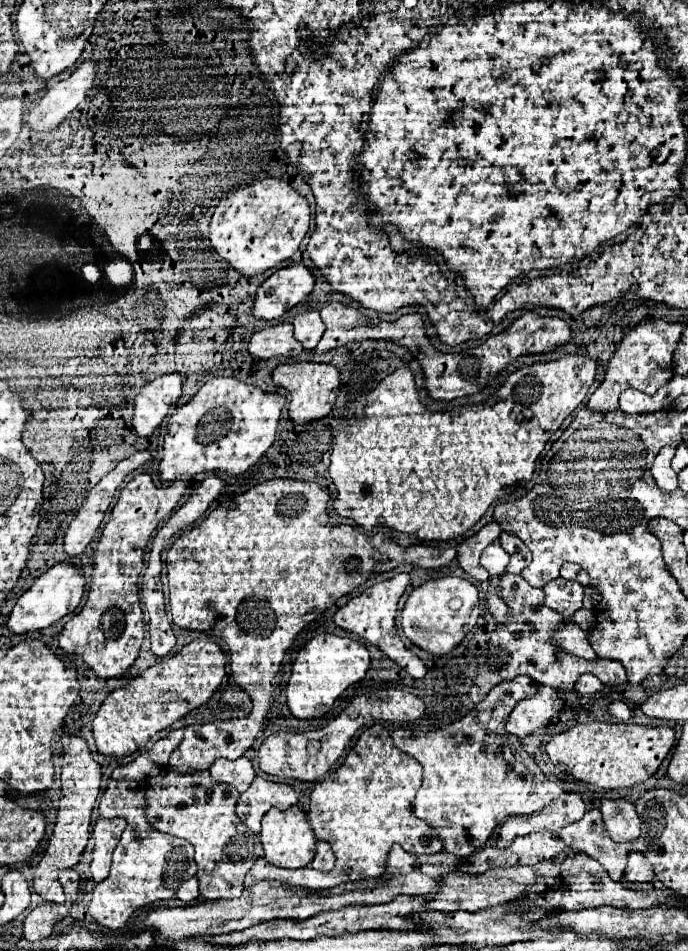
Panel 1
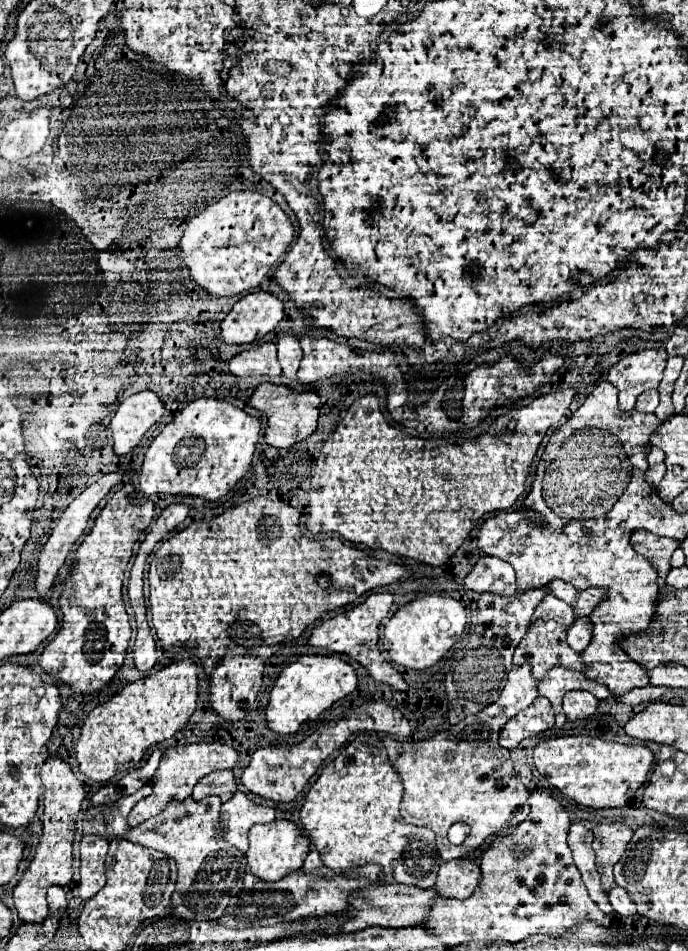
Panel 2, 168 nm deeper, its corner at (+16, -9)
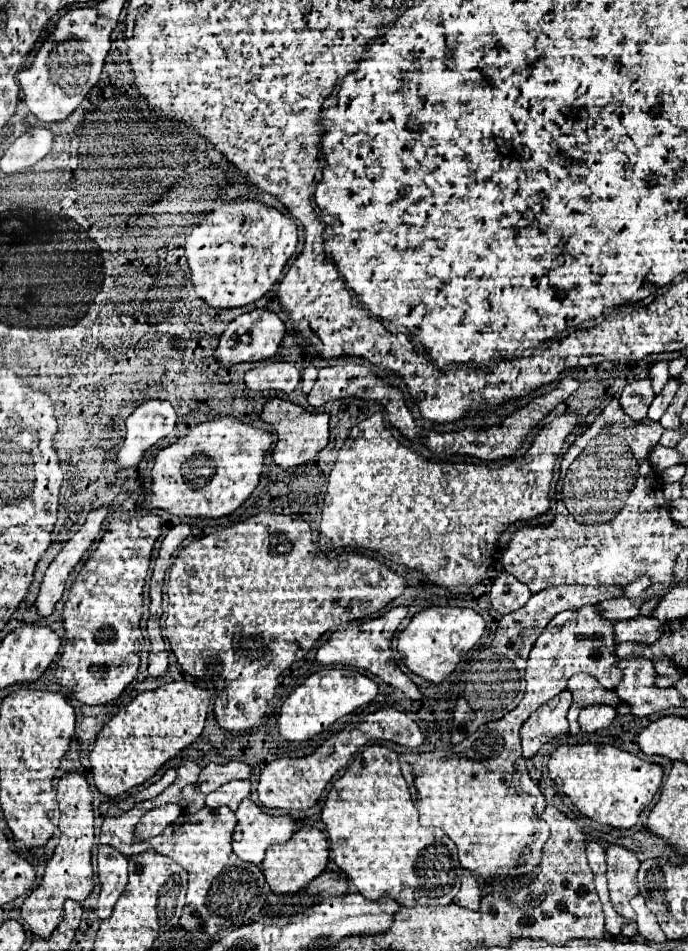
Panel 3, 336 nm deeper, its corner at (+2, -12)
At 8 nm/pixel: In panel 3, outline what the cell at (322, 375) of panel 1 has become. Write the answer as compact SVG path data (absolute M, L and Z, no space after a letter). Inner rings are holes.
M274 397L264 405L260 417L262 421L274 425L278 443L272 451L272 459L276 465L284 469L308 463L318 451L322 451L328 445L328 413L310 413L288 399Z

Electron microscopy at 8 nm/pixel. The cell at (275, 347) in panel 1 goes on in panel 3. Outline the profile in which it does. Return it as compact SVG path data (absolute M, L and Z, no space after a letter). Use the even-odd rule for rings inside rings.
M274 361L246 371L244 381L252 391L274 389L290 393L300 383L300 371L290 361Z

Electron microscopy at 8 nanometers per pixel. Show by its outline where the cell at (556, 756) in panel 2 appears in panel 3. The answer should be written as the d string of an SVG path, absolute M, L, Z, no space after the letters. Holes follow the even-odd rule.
M600 743L560 745L550 755L548 771L558 785L558 791L568 795L586 817L598 821L600 825L622 829L638 823L640 813L652 803L664 775L658 763L648 763L614 745Z

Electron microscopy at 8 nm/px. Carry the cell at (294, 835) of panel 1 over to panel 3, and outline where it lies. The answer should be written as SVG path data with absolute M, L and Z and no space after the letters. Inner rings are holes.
M300 827L290 841L286 843L276 843L274 847L266 849L266 857L260 865L266 883L270 885L272 893L298 893L302 891L308 881L312 881L314 877L318 877L326 865L328 865L330 853L328 853L328 839L324 837L324 833L316 827Z

